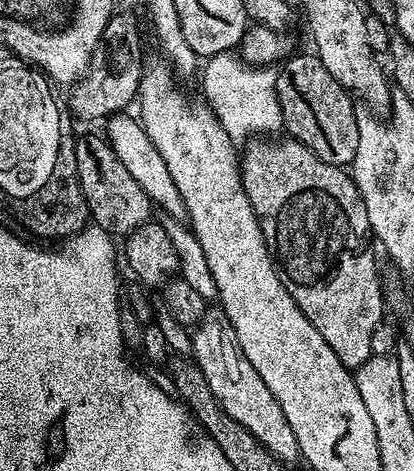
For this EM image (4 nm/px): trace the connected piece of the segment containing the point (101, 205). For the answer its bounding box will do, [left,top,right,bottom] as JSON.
[77,134,152,237]

